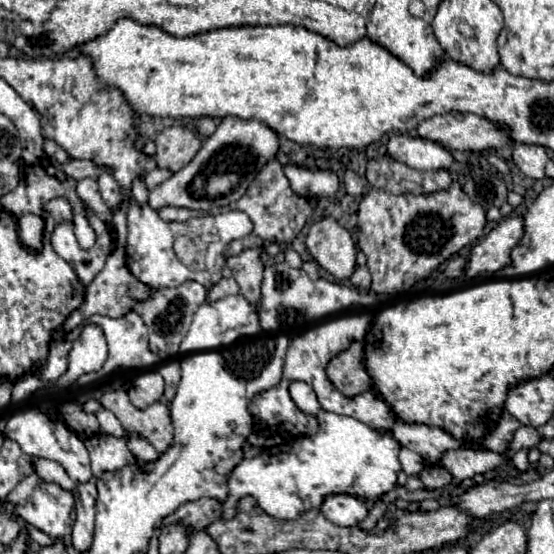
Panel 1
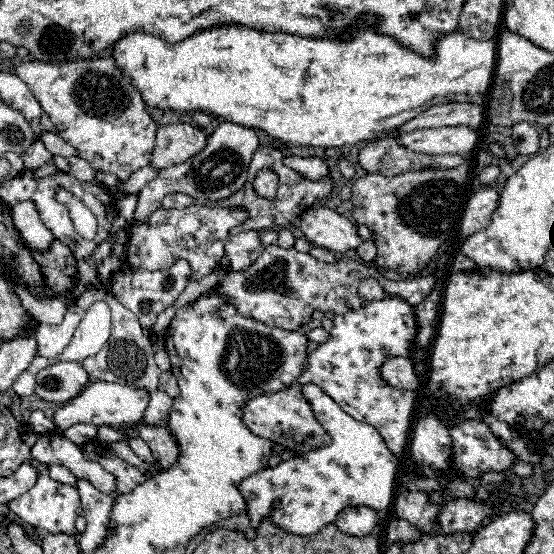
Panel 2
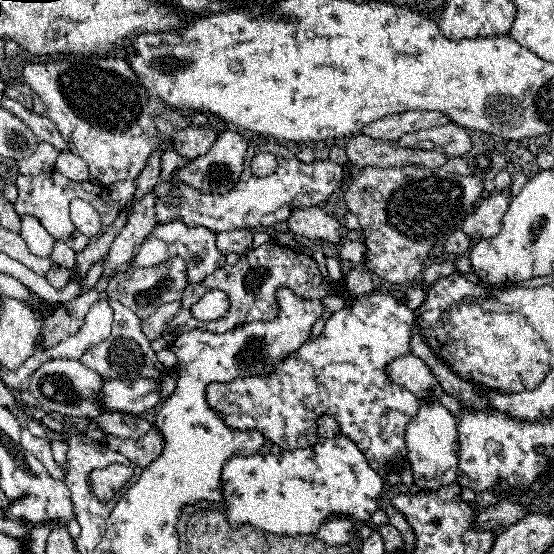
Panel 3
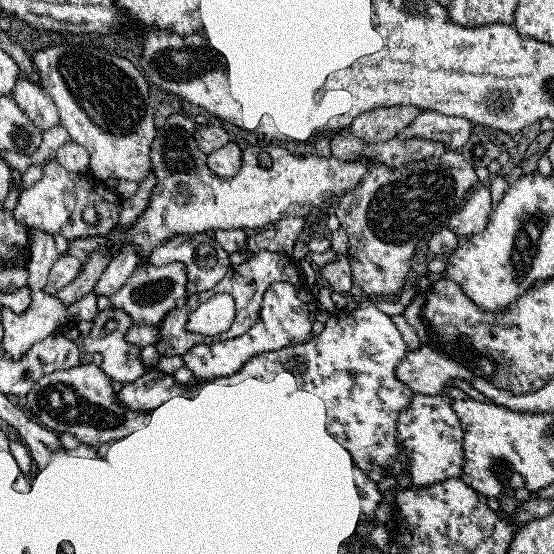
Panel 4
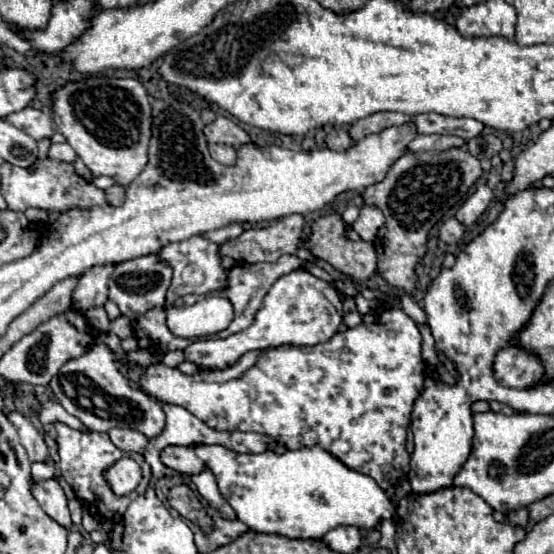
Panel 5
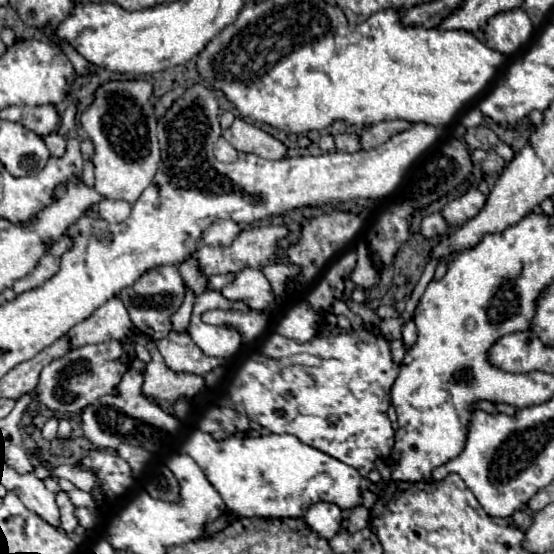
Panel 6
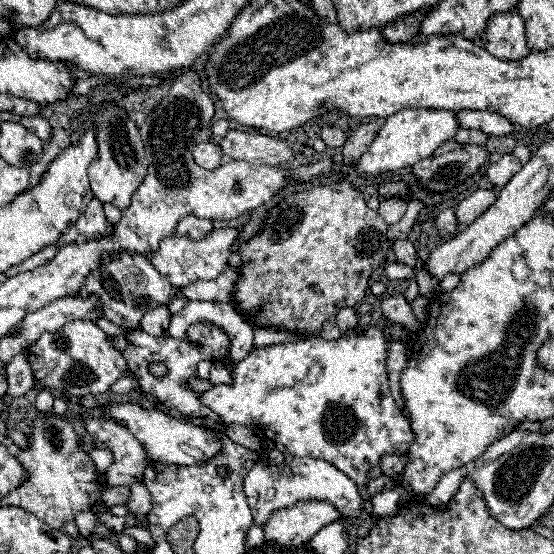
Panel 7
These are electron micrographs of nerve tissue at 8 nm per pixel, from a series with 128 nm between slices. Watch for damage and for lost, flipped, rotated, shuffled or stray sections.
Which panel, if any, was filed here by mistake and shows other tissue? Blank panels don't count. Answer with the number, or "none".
none

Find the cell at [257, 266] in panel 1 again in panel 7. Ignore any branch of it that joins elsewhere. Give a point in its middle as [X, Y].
[194, 227]

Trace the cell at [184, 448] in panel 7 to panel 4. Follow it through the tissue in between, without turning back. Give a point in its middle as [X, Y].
[78, 400]

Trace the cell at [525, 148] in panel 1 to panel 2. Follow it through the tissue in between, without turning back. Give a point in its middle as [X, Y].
[526, 137]

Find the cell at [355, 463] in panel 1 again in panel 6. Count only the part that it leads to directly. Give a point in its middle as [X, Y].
[279, 476]

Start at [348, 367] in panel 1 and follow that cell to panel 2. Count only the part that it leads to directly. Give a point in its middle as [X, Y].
[399, 372]

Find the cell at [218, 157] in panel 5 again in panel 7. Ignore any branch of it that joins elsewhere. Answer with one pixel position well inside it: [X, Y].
[207, 154]

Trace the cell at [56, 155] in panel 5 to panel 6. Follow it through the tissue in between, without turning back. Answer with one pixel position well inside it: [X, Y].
[57, 145]

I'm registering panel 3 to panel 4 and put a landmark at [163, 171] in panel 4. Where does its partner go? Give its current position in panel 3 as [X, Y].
[156, 174]

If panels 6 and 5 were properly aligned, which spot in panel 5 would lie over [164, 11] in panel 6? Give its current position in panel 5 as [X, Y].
[146, 16]

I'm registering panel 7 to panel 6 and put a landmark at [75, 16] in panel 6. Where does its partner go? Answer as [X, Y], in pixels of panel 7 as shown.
[57, 13]

